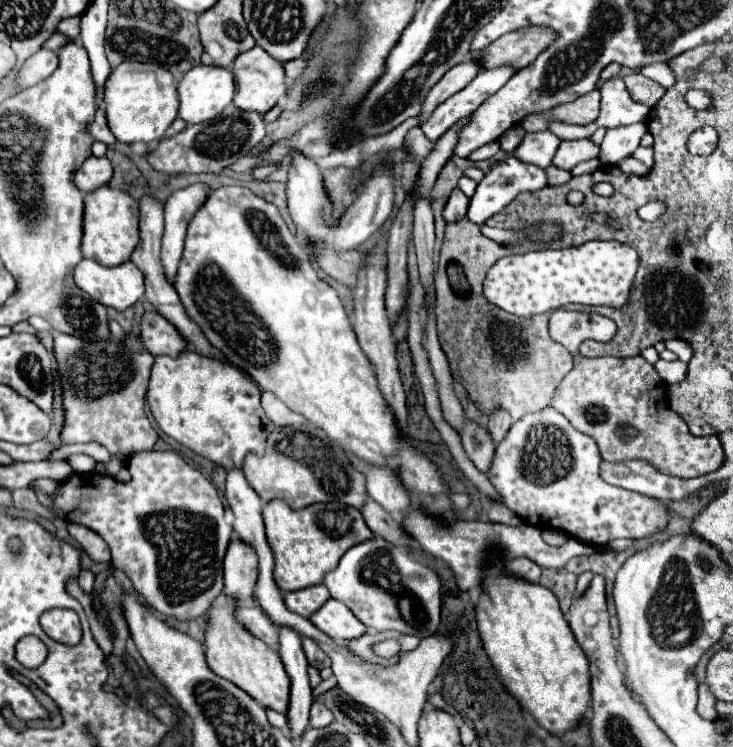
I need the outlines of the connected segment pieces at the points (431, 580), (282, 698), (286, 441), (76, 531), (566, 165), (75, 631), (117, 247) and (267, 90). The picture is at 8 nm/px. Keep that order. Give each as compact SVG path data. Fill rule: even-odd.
M375 537L351 547L339 561L337 569L323 579L333 599L345 603L353 615L373 631L399 631L417 637L429 637L439 627L441 583L433 569L415 563L405 551Z
M219 595L211 609L209 609L209 625L205 633L205 655L207 665L213 673L219 677L225 677L227 681L235 683L239 689L243 689L247 695L251 695L263 709L273 709L277 713L287 715L289 705L289 675L285 673L285 667L275 651L271 651L263 641L247 633L233 615L233 599Z
M311 423L299 429L275 427L275 431L267 437L265 455L247 455L243 473L247 483L265 503L271 499L281 499L291 509L303 509L313 503L329 501L339 501L359 509L367 497L365 475L351 465L349 457L335 441L331 441L321 429Z
M67 523L67 531L73 539L79 541L79 545L85 549L85 553L93 559L93 561L109 561L109 547L107 543L89 527L81 525L81 523Z
M583 139L583 141L561 141L555 157L553 157L553 165L557 169L567 169L571 171L579 161L585 159L597 158L599 155L599 146L591 143L591 139Z
M49 609L41 615L41 627L43 631L59 641L59 643L67 643L67 645L75 645L81 641L81 623L75 611L71 609Z
M101 187L95 193L85 195L83 215L83 257L93 259L105 267L117 267L131 259L131 253L139 245L139 205L137 201L119 189Z
M259 45L249 49L247 53L241 53L235 63L233 63L233 75L235 75L235 85L237 93L233 103L243 109L243 111L257 111L257 113L267 113L271 107L277 105L277 101L285 95L287 91L287 81L285 81L285 71L279 61L269 57L267 51L263 51Z

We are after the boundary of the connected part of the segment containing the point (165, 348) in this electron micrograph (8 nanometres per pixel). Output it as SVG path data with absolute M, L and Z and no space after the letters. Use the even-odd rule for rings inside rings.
M145 313L141 319L141 339L145 349L151 355L173 355L177 357L183 353L189 343L183 339L183 335L163 317L157 313ZM159 319L159 327L157 327Z

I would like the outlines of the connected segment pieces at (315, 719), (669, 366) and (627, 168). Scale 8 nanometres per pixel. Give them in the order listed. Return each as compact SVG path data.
M315 701L315 703L311 705L309 725L311 725L311 727L327 727L331 721L333 721L333 713L331 713L325 705L321 705L321 703Z
M659 359L653 367L667 385L679 383L687 377L687 363L683 363L683 361L663 361L663 359Z
M627 157L623 161L619 161L617 166L625 175L647 175L649 167L643 165L641 161L637 161L635 157Z

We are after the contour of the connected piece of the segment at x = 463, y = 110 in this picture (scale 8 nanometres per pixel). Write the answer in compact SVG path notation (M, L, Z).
M499 67L479 73L465 89L449 97L445 103L439 105L439 109L435 109L435 113L431 113L431 117L421 125L423 133L431 141L437 141L459 119L469 117L491 93L499 91L513 73L513 67Z

